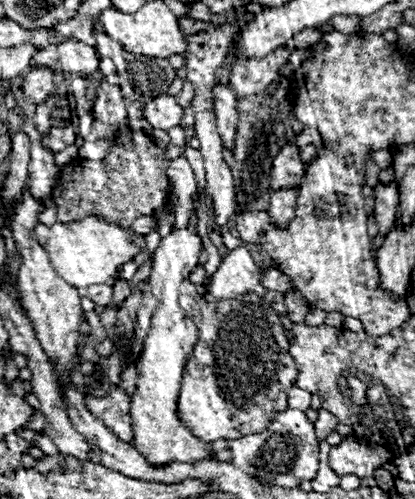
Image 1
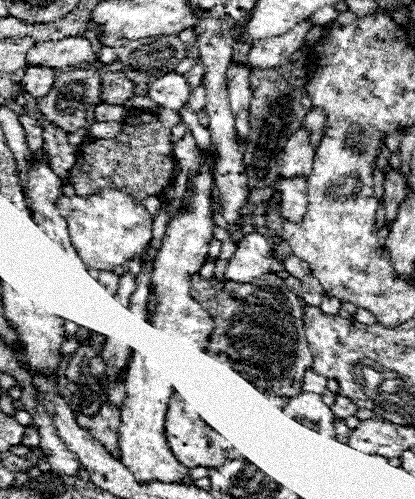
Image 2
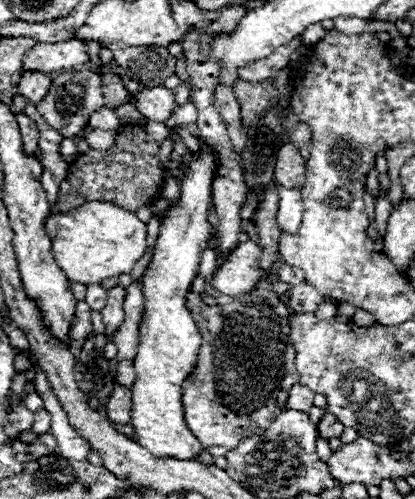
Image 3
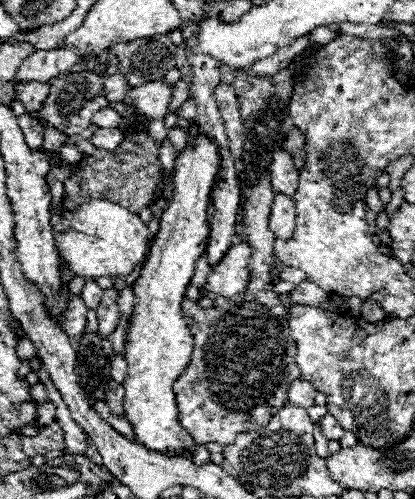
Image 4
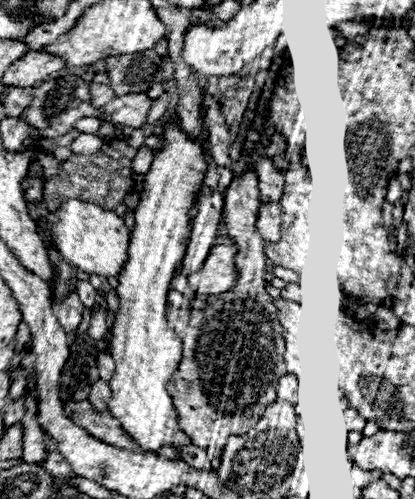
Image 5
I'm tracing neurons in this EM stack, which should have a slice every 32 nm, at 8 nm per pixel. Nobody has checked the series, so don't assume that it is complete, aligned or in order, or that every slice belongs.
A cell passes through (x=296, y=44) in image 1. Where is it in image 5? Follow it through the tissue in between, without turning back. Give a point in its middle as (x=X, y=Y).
(x=349, y=30)

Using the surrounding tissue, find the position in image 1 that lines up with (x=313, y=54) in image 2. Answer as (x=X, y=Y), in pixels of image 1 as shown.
(x=298, y=75)

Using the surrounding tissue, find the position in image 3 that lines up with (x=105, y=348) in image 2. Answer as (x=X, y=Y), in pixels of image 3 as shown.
(x=116, y=334)

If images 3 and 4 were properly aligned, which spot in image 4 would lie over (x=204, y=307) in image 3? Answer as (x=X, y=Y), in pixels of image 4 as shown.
(x=196, y=310)

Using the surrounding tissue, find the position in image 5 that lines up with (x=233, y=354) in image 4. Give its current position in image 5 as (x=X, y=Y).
(x=225, y=352)

